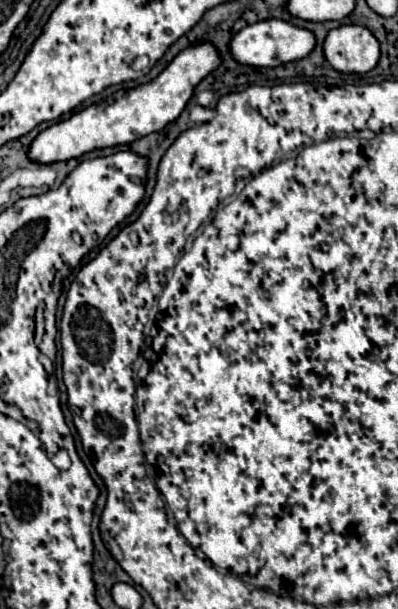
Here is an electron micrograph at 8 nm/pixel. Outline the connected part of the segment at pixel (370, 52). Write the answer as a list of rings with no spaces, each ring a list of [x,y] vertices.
[[[341,25],[331,29],[323,43],[329,65],[341,73],[367,73],[379,61],[379,41],[367,27]]]

